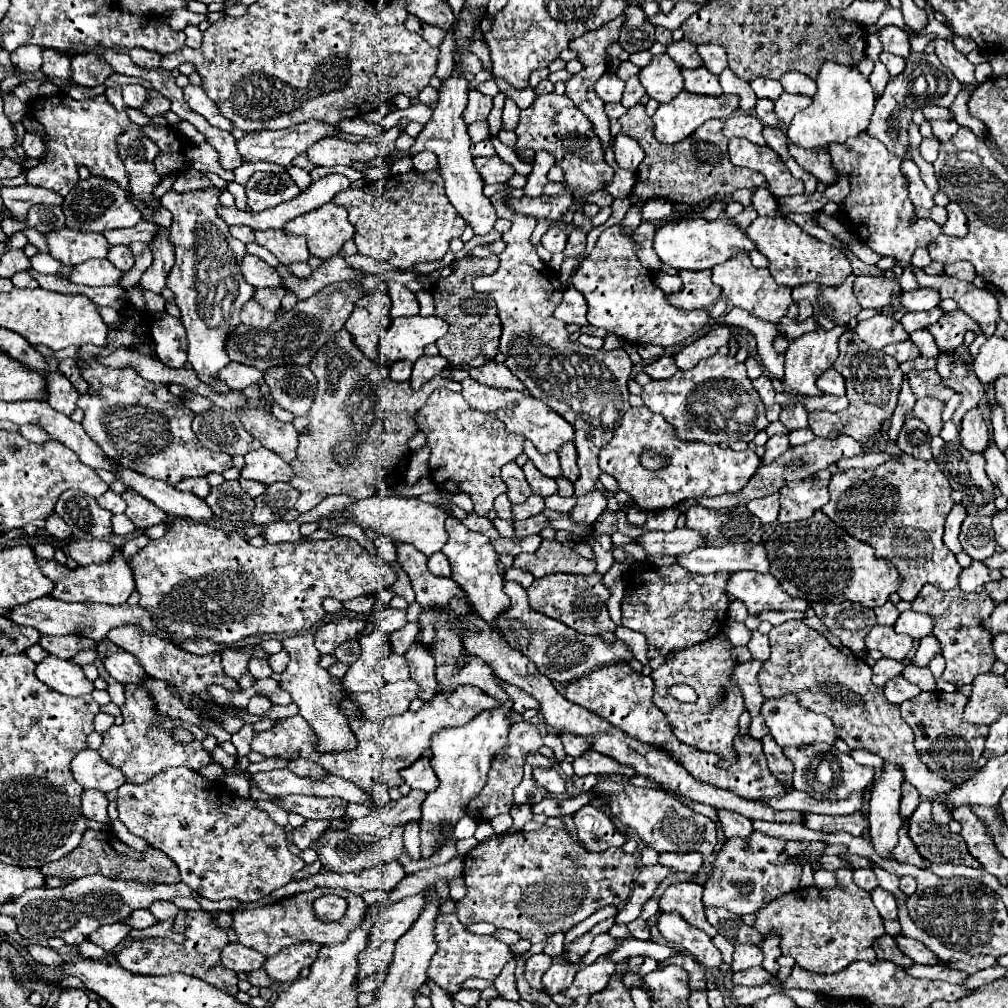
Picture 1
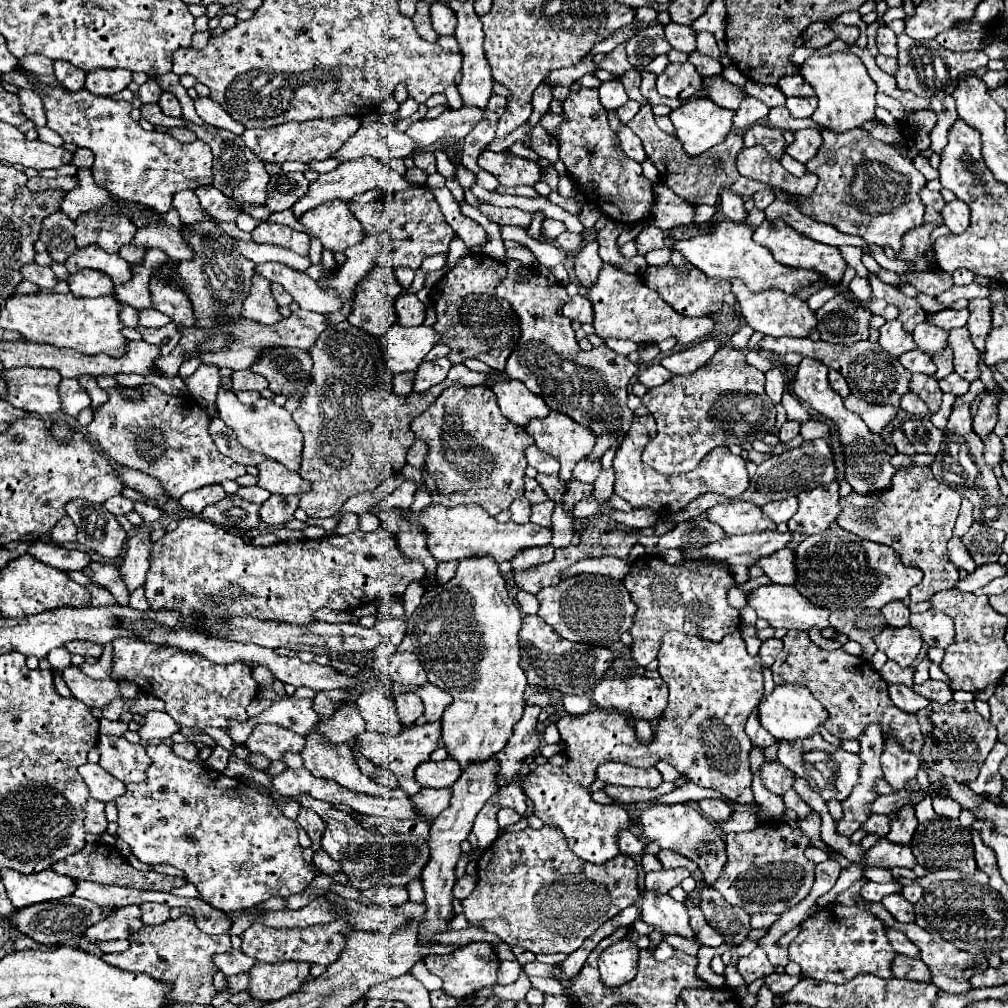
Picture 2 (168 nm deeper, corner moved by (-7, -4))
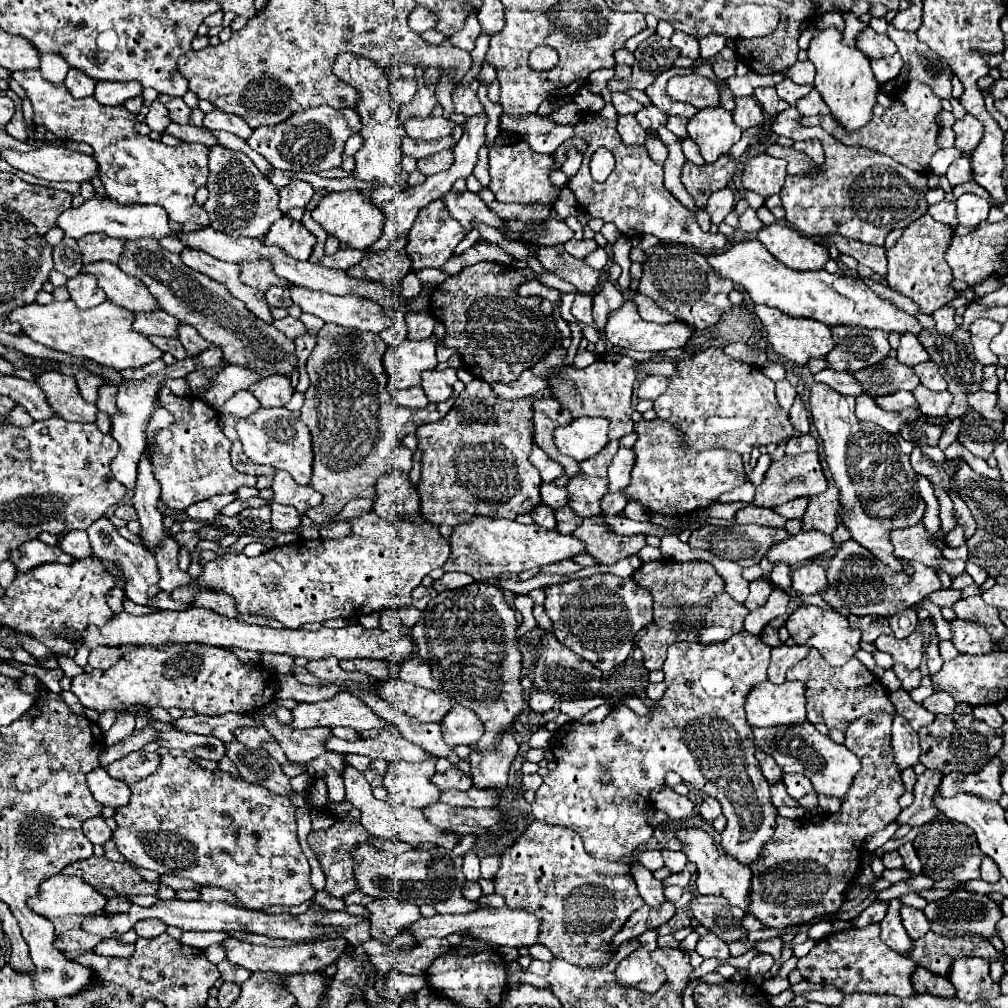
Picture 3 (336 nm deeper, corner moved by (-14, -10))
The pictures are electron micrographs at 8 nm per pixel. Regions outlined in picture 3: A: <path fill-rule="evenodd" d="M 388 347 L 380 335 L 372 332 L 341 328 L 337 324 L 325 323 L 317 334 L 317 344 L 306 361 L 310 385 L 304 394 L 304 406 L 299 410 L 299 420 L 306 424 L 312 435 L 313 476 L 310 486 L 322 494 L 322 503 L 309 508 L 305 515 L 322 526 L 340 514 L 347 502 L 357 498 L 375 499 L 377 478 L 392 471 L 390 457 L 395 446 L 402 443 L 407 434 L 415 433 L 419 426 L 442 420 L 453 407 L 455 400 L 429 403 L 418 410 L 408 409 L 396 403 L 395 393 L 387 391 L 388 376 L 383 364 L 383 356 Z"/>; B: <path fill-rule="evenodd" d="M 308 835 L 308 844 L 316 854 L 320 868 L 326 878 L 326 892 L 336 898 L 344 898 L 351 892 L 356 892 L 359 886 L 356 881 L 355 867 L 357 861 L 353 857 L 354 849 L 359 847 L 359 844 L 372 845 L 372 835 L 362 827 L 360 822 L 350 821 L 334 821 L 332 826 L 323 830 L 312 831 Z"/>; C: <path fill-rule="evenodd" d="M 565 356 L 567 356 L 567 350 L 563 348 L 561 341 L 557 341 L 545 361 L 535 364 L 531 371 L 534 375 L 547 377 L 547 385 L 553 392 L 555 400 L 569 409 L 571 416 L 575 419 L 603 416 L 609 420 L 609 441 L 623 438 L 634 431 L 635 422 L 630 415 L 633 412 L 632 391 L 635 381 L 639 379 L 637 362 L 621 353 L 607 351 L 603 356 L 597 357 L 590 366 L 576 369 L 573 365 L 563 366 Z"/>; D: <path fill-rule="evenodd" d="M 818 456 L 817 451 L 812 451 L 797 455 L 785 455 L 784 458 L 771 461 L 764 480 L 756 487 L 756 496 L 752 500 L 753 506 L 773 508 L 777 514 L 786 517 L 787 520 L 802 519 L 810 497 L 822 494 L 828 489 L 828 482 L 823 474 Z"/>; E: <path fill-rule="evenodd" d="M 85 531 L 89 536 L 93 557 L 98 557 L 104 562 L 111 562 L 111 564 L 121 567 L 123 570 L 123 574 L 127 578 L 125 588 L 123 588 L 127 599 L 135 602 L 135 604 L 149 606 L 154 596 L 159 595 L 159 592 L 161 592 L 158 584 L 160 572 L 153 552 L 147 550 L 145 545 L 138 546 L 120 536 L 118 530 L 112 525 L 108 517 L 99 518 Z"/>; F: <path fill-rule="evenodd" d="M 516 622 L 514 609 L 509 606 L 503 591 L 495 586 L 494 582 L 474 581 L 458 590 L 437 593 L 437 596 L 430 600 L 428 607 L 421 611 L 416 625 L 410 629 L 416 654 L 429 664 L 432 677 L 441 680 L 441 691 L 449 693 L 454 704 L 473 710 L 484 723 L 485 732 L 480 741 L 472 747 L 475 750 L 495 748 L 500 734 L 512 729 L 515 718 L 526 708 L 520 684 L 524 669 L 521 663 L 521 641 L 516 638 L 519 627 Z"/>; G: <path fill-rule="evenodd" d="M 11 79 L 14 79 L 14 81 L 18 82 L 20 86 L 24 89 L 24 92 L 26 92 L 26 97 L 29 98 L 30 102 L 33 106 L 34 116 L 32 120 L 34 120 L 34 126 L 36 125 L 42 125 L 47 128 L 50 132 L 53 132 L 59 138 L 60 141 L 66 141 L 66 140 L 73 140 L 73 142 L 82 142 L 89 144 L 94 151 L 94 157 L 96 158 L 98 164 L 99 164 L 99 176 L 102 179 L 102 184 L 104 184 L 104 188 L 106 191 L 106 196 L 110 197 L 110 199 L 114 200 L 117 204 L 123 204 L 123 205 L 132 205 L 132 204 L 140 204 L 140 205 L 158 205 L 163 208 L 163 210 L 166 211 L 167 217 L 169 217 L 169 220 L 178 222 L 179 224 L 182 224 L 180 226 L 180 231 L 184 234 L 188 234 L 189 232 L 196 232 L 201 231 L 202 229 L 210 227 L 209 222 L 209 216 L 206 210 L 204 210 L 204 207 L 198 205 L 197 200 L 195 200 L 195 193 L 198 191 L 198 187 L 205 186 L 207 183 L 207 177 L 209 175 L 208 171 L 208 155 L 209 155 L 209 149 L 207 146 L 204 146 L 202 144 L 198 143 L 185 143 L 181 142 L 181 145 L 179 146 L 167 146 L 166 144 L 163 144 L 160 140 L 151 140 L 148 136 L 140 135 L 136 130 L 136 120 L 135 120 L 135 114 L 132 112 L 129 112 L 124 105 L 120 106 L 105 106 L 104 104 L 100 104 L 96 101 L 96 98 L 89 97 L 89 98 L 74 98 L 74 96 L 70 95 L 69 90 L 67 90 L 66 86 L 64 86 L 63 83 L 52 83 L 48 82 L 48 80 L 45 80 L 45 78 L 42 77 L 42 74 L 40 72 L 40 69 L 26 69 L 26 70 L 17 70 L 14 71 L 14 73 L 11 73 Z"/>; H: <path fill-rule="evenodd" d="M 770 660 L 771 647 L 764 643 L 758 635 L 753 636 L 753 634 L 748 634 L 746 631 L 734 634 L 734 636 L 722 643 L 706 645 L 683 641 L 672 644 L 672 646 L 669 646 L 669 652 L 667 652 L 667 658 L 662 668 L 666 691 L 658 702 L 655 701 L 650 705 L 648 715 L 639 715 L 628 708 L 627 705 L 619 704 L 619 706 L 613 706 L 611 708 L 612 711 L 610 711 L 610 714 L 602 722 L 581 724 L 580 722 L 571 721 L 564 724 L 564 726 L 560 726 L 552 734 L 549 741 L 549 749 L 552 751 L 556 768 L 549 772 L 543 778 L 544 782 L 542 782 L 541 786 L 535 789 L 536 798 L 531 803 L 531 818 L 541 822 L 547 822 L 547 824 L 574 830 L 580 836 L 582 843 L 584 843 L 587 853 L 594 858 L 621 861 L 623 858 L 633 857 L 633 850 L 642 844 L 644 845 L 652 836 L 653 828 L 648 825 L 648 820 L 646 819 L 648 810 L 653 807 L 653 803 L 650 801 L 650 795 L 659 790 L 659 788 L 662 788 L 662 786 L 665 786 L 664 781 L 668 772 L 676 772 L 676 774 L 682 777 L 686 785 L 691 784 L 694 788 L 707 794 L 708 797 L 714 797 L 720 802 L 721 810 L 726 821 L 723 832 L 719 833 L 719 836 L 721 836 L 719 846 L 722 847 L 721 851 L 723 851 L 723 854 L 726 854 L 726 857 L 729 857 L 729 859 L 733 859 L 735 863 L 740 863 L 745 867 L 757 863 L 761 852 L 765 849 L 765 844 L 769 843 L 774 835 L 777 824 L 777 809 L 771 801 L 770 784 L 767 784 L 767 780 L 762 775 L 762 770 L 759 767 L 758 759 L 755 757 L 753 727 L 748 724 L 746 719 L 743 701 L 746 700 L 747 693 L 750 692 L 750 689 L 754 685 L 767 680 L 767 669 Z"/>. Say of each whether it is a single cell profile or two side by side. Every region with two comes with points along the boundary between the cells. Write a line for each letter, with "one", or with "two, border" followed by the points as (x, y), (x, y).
A: one
B: one
C: one
D: two, border (808, 499), (804, 496), (798, 496), (782, 502), (774, 508)
E: one
F: one
G: one
H: one

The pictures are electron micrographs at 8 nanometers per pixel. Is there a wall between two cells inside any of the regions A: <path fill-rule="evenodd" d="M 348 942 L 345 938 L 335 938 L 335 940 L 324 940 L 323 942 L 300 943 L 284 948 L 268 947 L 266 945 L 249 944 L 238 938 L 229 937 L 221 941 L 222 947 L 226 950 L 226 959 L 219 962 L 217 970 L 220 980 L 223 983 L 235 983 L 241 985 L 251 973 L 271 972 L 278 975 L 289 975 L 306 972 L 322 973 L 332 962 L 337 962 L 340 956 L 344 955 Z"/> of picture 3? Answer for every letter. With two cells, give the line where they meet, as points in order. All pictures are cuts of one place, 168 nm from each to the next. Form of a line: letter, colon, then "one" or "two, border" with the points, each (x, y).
A: two, border (224, 959), (244, 967), (250, 973)

